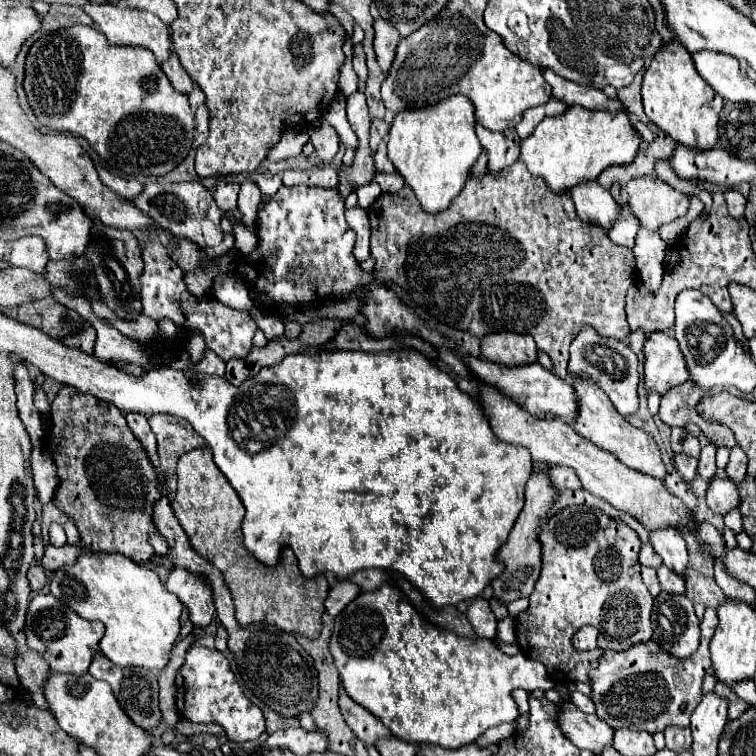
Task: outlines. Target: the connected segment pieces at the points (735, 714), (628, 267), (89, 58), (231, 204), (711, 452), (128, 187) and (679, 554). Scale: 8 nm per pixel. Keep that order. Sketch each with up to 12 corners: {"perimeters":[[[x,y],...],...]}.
{"perimeters":[[[735,692],[729,696],[729,720],[739,718],[749,706]],[[521,162],[369,208],[375,282],[531,334],[625,340],[633,252]],[[41,36],[23,82],[43,128],[117,176],[165,176],[195,138],[145,48]],[[221,180],[213,198],[221,210],[237,210],[239,184]],[[707,444],[699,454],[699,476],[711,480],[715,466],[713,444]],[[103,168],[99,176],[105,186],[123,198],[135,198],[143,192],[137,180],[123,180]],[[677,530],[649,536],[663,564],[687,578],[689,554]]]}

